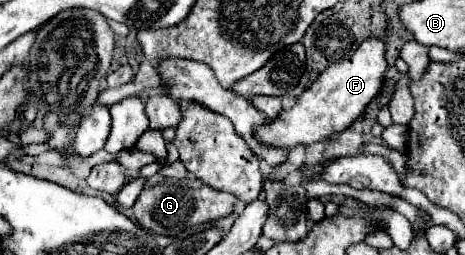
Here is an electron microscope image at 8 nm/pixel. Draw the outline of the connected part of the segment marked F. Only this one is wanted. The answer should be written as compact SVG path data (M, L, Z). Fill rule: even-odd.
M369 38L359 44L351 58L327 66L317 80L299 96L291 110L283 110L275 120L255 130L255 138L267 146L293 148L297 144L313 144L325 140L333 132L347 130L365 110L365 106L379 94L387 70L387 44L381 38Z

